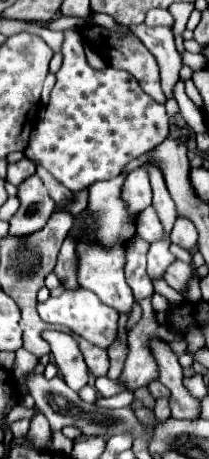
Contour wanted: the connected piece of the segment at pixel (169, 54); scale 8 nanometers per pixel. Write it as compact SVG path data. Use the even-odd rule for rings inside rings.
M144 24L132 26L130 28L138 40L154 54L158 66L160 66L160 80L162 80L162 90L170 98L174 84L180 80L178 72L182 66L180 54L174 48L174 36L172 30L166 26L156 26L156 28L146 28Z

